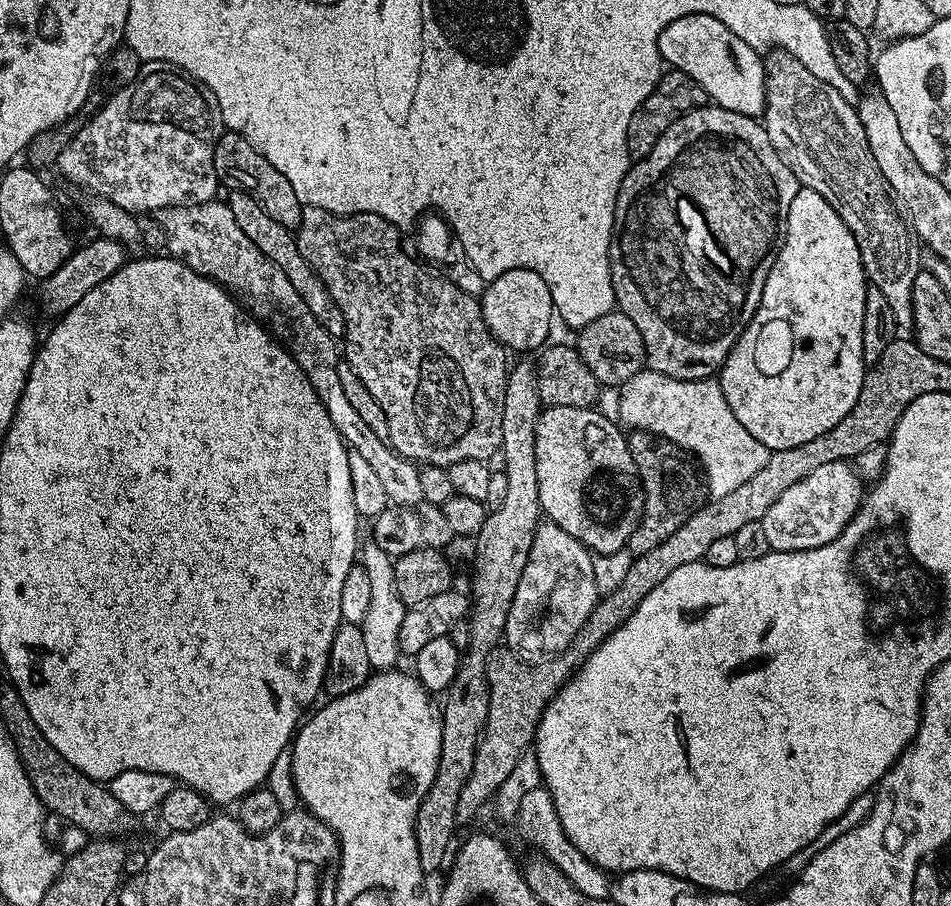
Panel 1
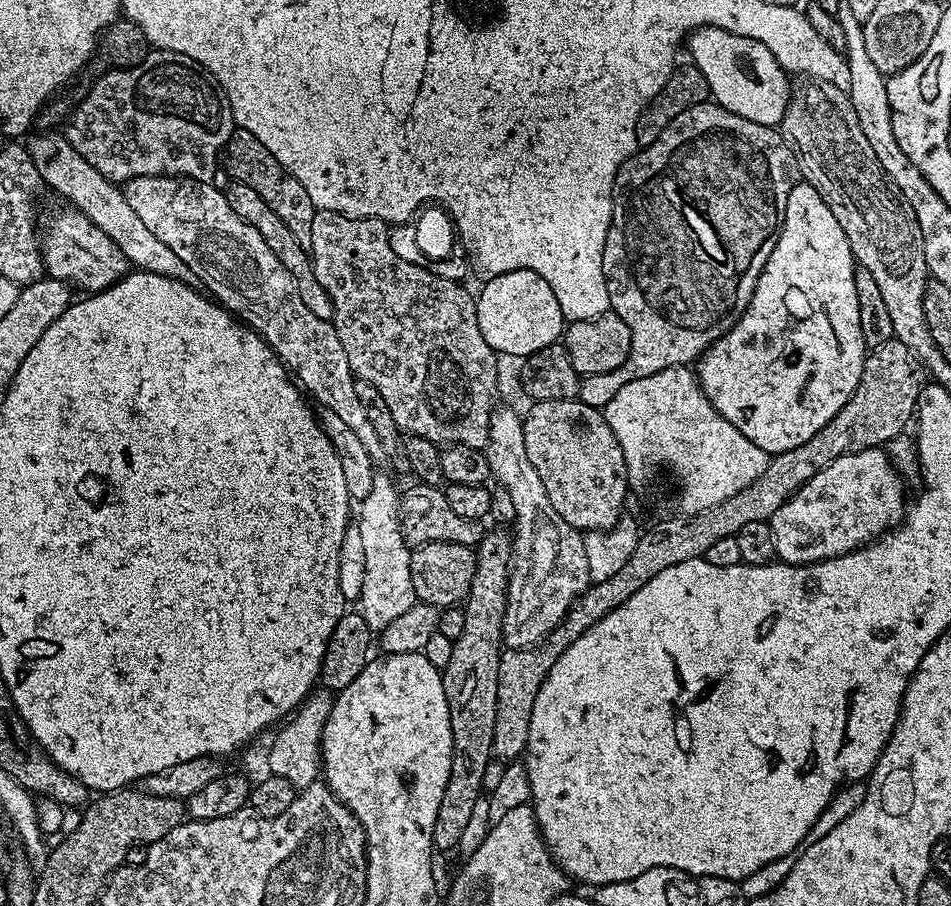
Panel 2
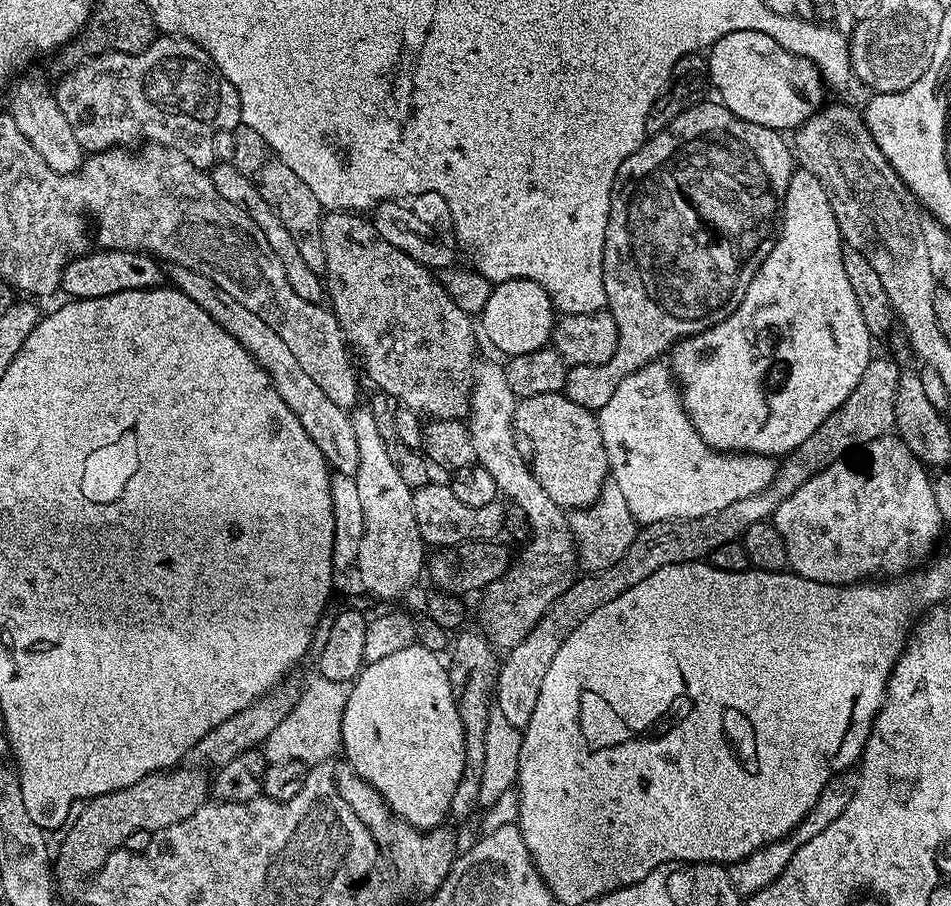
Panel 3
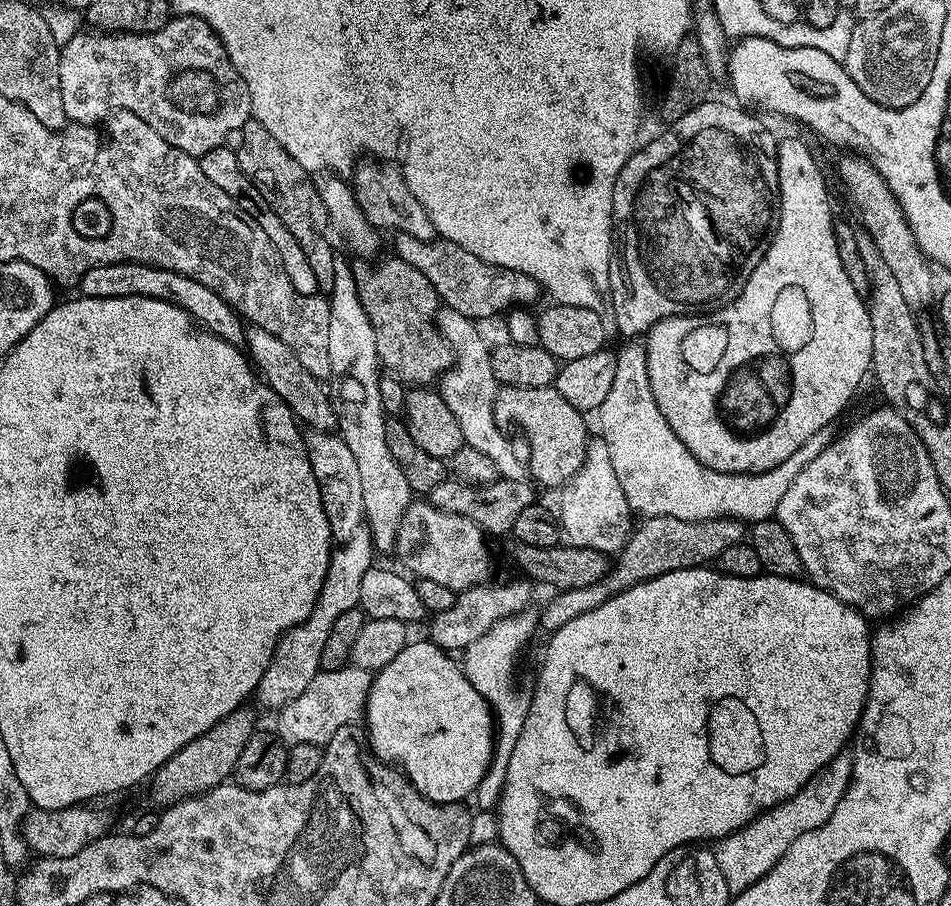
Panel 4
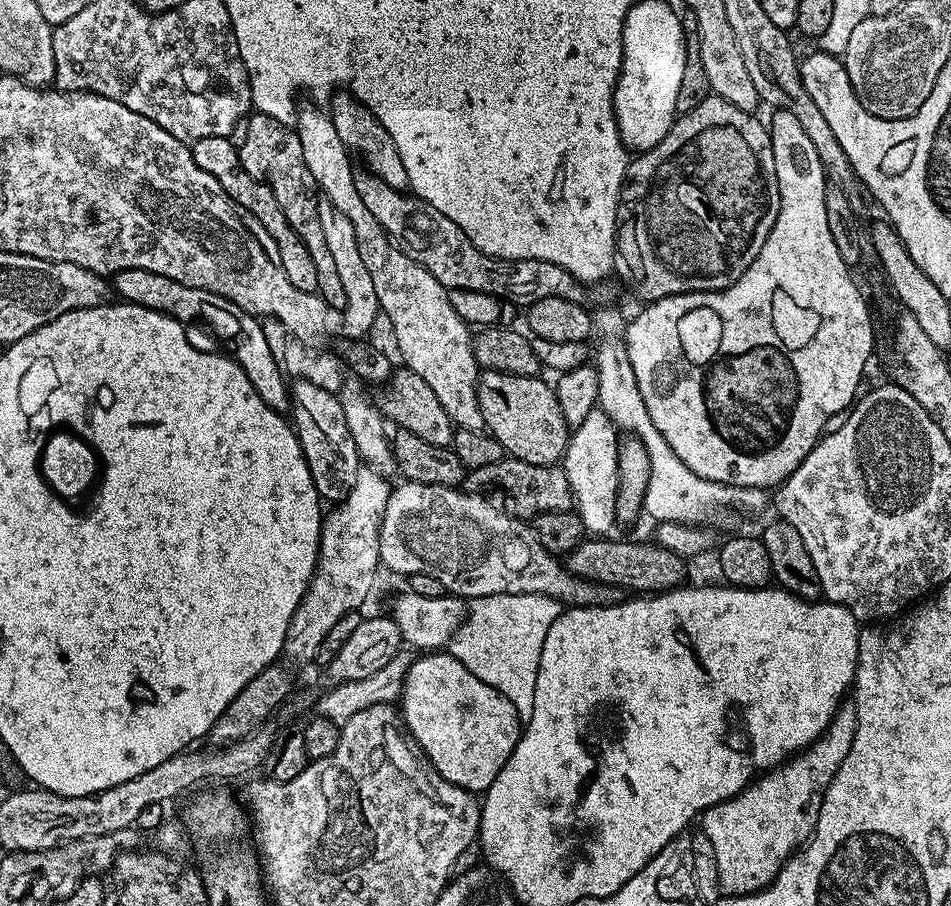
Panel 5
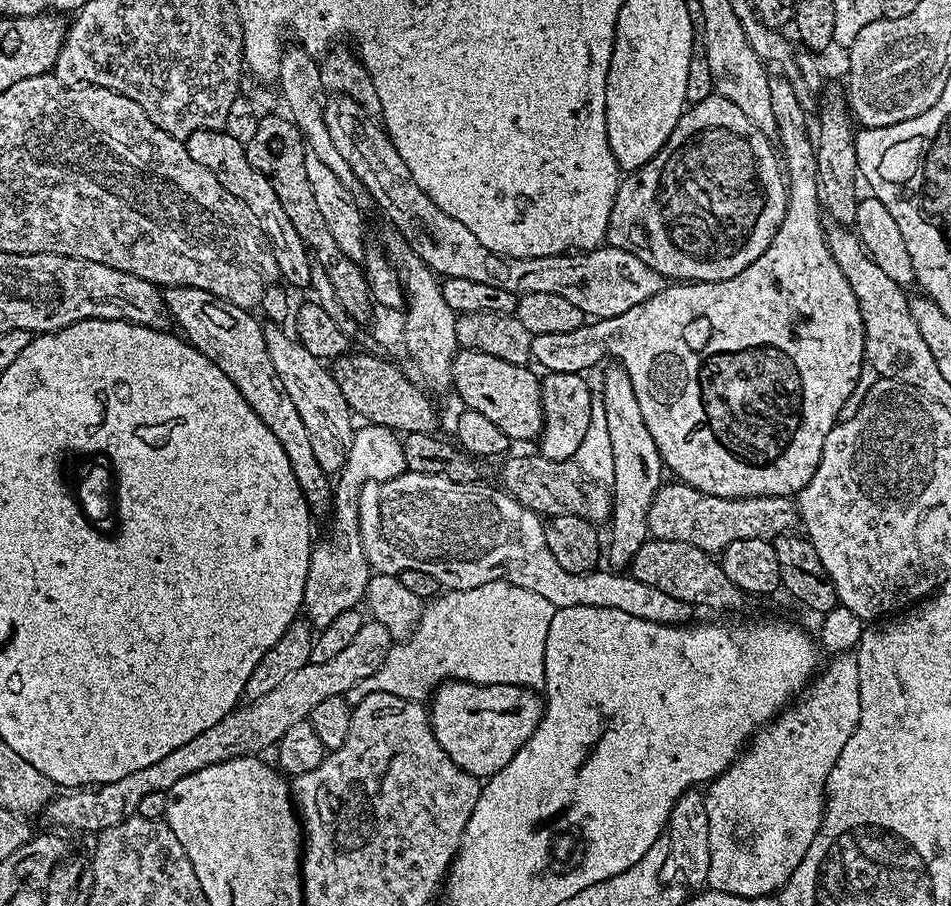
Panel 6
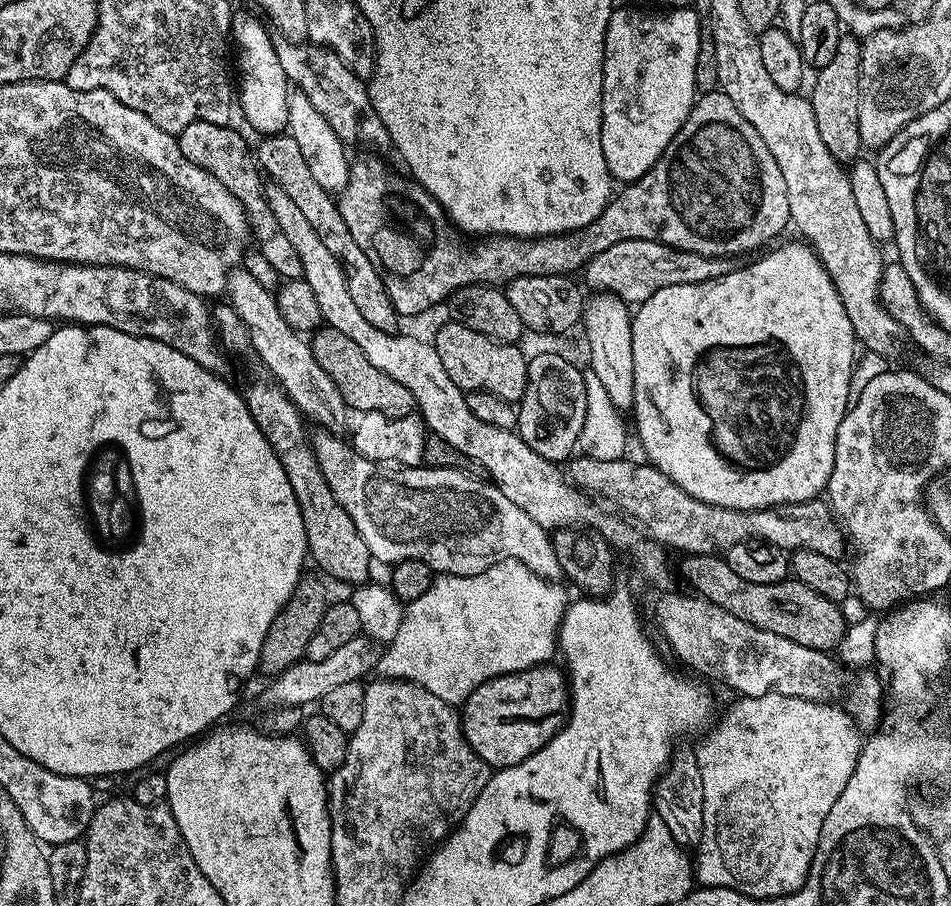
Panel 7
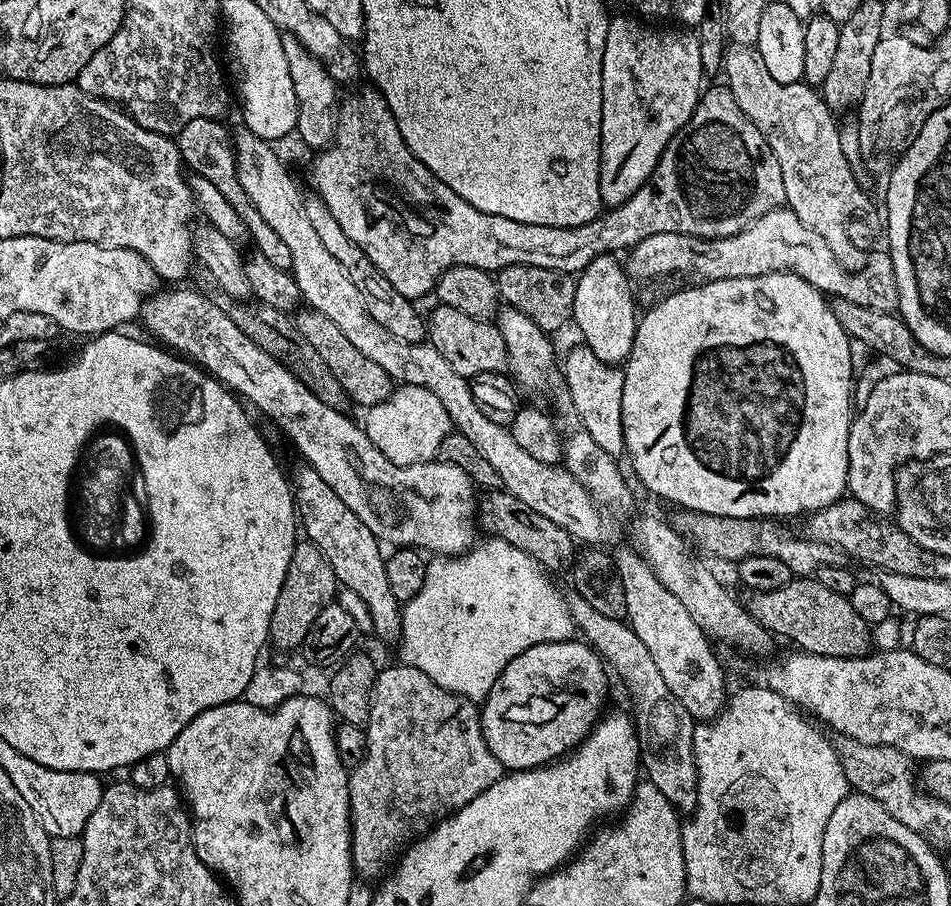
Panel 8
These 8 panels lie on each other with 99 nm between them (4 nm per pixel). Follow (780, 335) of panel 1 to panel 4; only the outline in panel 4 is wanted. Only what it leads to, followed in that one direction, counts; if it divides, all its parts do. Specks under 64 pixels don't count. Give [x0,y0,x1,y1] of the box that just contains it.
[643,139,872,472]

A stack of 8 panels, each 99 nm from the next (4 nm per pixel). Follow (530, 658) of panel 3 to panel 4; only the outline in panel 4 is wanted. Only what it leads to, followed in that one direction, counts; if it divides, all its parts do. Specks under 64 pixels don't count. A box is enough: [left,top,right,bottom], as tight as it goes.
[539,516,745,634]

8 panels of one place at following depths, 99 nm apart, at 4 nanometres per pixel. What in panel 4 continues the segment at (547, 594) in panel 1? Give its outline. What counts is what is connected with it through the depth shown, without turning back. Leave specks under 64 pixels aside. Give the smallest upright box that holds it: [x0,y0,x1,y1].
[431,307,533,650]

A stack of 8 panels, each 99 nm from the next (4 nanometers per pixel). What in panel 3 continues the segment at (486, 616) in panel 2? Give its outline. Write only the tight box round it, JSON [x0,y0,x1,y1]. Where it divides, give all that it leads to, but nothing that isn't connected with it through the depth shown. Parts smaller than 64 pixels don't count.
[446,631,494,820]

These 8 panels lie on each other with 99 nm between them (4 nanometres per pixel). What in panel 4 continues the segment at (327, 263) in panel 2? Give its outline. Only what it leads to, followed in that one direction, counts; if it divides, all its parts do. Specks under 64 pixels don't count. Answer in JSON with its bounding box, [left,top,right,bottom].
[352,254,454,386]

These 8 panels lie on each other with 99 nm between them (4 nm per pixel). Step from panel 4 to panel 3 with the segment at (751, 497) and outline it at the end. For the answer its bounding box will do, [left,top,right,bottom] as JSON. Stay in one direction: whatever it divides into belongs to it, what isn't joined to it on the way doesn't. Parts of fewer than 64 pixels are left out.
[598,366,778,526]

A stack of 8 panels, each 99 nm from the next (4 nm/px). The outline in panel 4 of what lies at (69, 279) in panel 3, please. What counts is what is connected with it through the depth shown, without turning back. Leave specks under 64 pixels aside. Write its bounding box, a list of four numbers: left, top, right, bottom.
[78,262,246,346]

